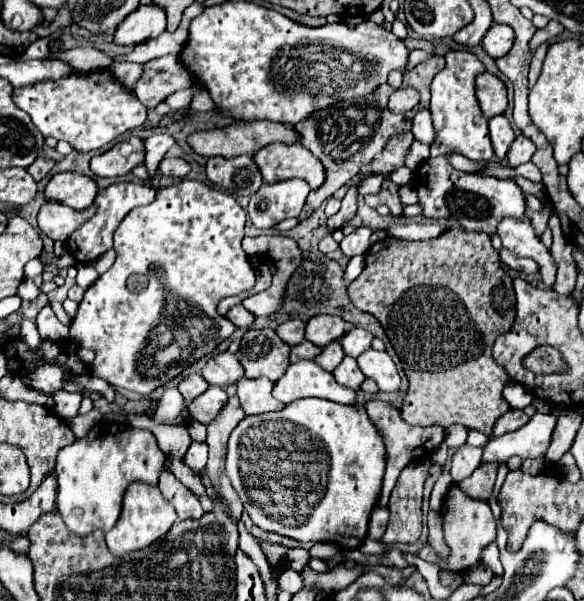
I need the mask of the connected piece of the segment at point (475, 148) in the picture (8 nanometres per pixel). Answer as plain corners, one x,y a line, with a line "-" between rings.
449,50
445,60
445,68
431,82
431,116
437,132
431,156
459,152
469,160
489,160
493,156
493,146
487,132
487,118
475,98
475,78
485,74
485,64
469,50

